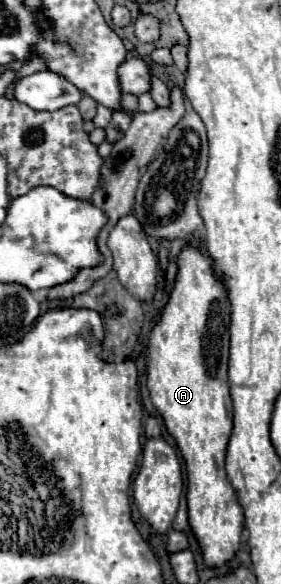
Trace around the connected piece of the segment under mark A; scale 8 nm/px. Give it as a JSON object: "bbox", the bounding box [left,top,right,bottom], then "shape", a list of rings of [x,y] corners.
{"bbox":[148,241,244,567],"shape":[[[190,241],[190,245],[178,255],[178,269],[180,271],[162,309],[162,317],[148,335],[148,391],[152,405],[162,415],[164,425],[184,459],[188,480],[188,523],[198,541],[202,559],[208,567],[220,567],[236,555],[244,529],[242,507],[236,501],[236,493],[228,483],[224,469],[226,447],[232,433],[232,399],[228,391],[230,303],[224,283],[212,271],[212,259],[198,249],[196,241]]]}

